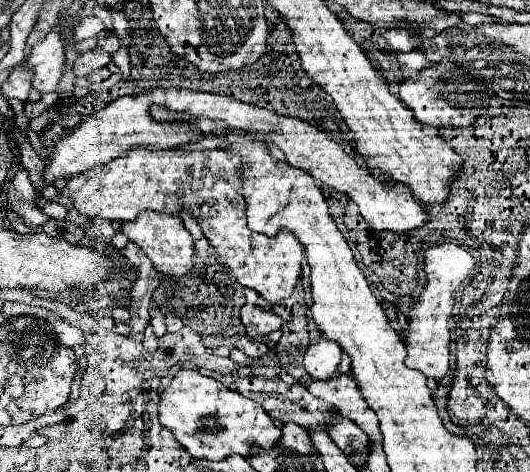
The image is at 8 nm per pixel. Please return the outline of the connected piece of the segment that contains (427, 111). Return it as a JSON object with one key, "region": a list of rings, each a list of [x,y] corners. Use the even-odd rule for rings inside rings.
{"region":[[[448,58],[430,68],[422,68],[416,76],[402,80],[398,86],[398,98],[414,112],[416,122],[436,128],[470,126],[474,118],[484,114],[492,94],[492,82],[472,78],[470,72],[464,72],[464,68],[456,66]]]}

